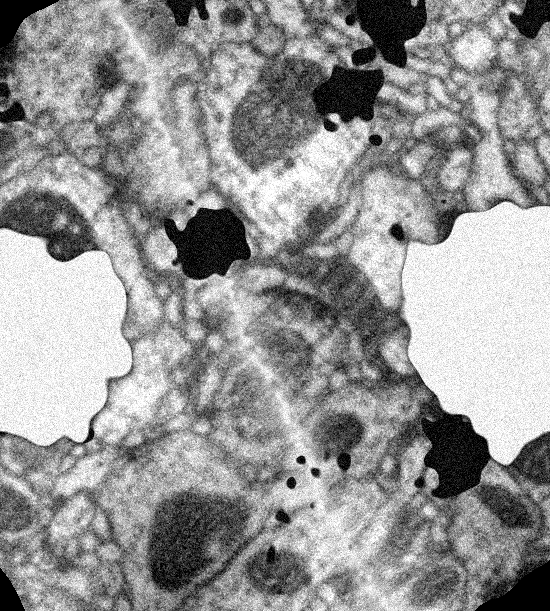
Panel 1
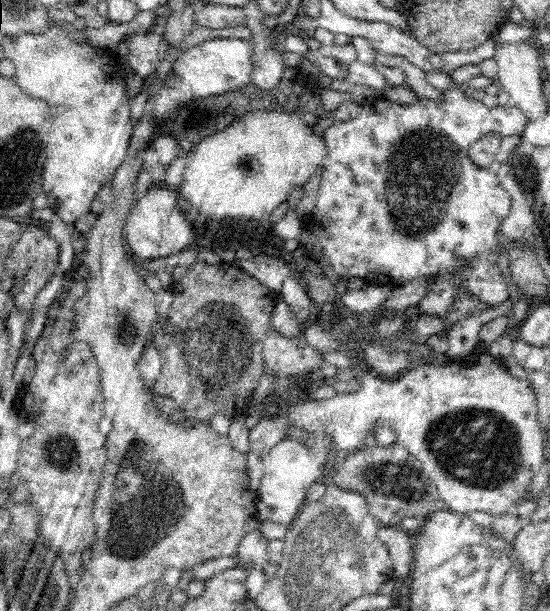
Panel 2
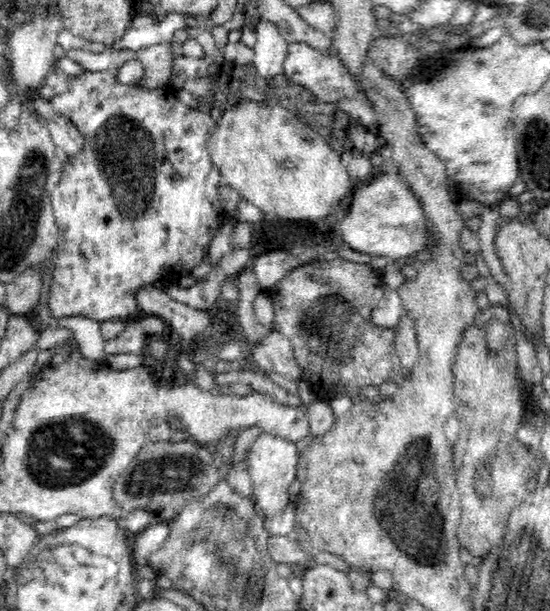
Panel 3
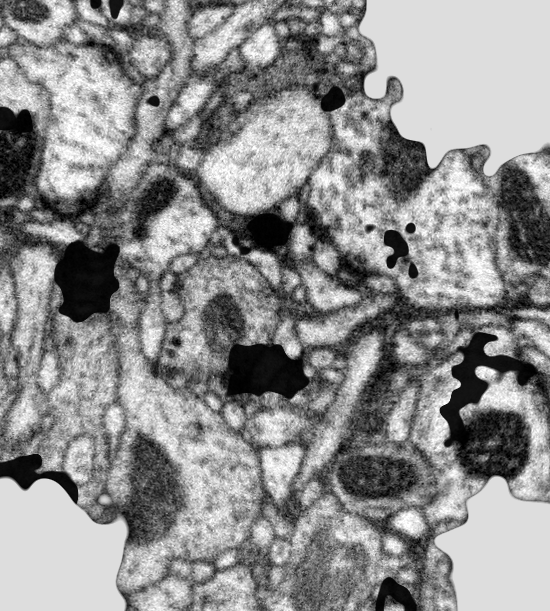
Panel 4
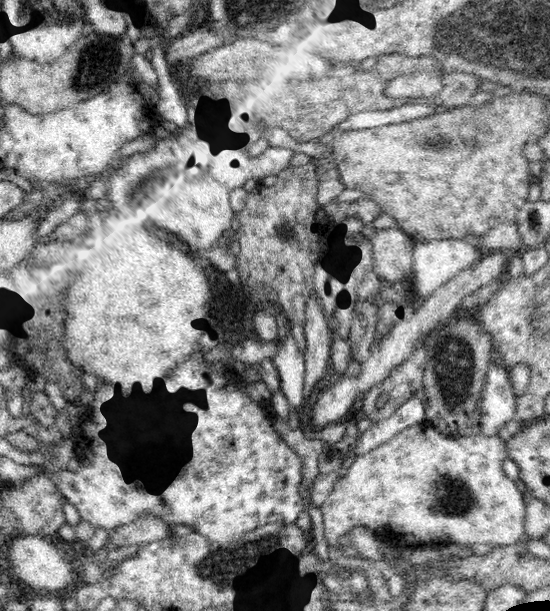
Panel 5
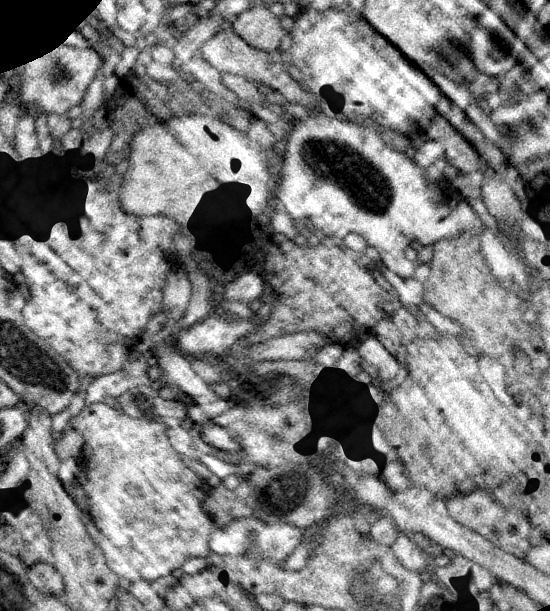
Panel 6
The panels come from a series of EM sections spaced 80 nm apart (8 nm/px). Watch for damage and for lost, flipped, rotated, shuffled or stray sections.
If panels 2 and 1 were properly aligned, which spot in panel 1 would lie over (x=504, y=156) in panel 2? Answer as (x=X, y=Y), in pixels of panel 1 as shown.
(x=258, y=22)

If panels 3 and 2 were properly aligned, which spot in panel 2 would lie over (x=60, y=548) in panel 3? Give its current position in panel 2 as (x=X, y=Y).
(x=484, y=547)

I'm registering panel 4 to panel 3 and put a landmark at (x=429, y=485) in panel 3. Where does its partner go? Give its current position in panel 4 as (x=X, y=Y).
(x=135, y=474)

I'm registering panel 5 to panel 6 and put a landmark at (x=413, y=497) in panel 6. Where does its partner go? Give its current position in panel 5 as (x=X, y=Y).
(x=518, y=225)

